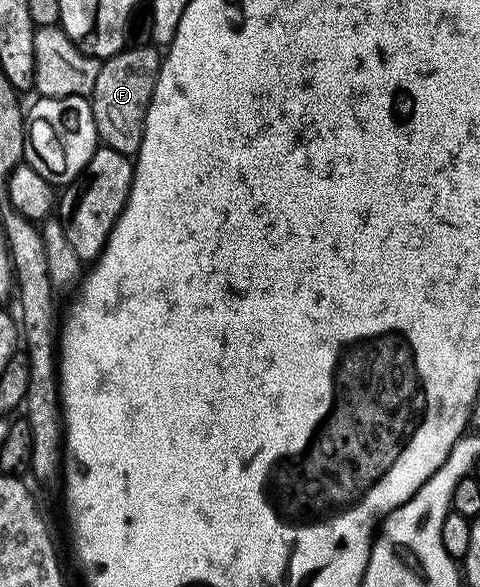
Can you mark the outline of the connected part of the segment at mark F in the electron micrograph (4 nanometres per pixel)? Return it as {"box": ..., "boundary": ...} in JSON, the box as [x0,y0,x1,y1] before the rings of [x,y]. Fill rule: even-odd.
{"box":[89,45,163,156],"boundary":[[[130,45],[99,66],[96,85],[89,96],[90,108],[94,114],[99,140],[121,155],[137,156],[146,128],[146,111],[154,96],[154,86],[162,61],[163,56],[157,46]]]}

